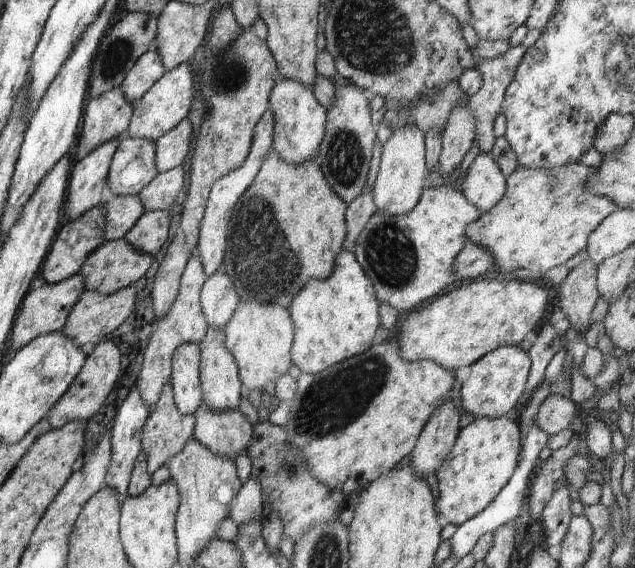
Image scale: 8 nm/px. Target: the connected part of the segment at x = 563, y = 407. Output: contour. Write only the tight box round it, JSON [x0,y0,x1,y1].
[534,394,579,436]

